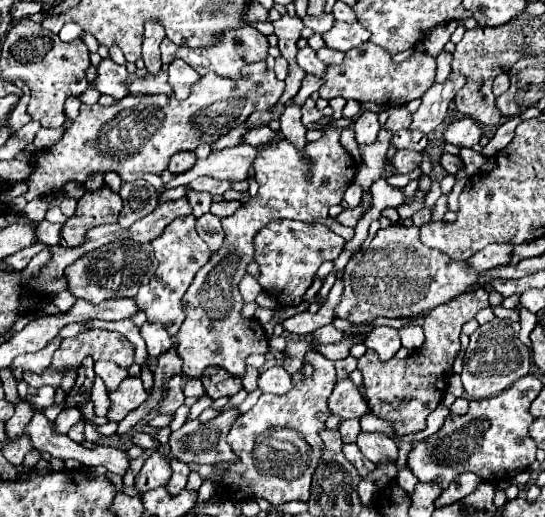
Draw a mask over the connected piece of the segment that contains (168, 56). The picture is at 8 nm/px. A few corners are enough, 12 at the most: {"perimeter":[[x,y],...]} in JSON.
{"perimeter":[[251,24],[227,30],[211,48],[161,42],[163,64],[185,60],[201,76],[241,78],[267,58],[269,42]]}

